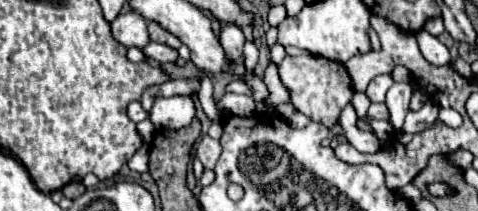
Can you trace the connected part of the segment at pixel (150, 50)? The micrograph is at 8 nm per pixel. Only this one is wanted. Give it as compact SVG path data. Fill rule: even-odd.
M150 42L146 48L144 48L144 54L154 58L156 62L160 64L166 64L166 62L176 62L178 60L178 50L166 46L166 44L158 44L158 42Z

